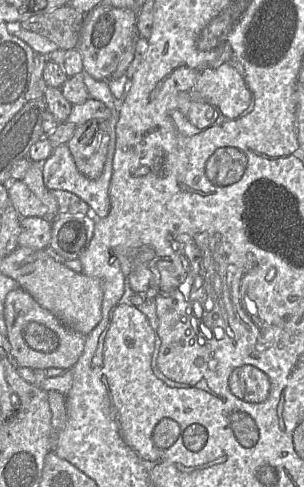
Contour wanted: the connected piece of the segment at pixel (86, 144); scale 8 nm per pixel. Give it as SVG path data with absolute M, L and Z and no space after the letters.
M91 119L76 126L66 144L80 173L89 179L97 179L102 174L109 141L108 121Z

